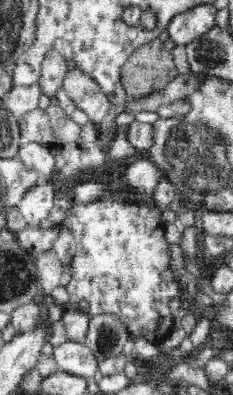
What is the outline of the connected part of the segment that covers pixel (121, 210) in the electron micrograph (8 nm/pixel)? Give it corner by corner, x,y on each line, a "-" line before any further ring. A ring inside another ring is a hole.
102,198
88,205
74,205
62,222
72,232
76,243
71,263
72,279
66,287
70,301
88,302
86,312
90,317
102,313
117,315
132,335
144,337
152,344
160,343
175,326
168,303
183,289
175,271
170,269
171,253
164,235
161,213
162,210
154,209
154,206
126,205

